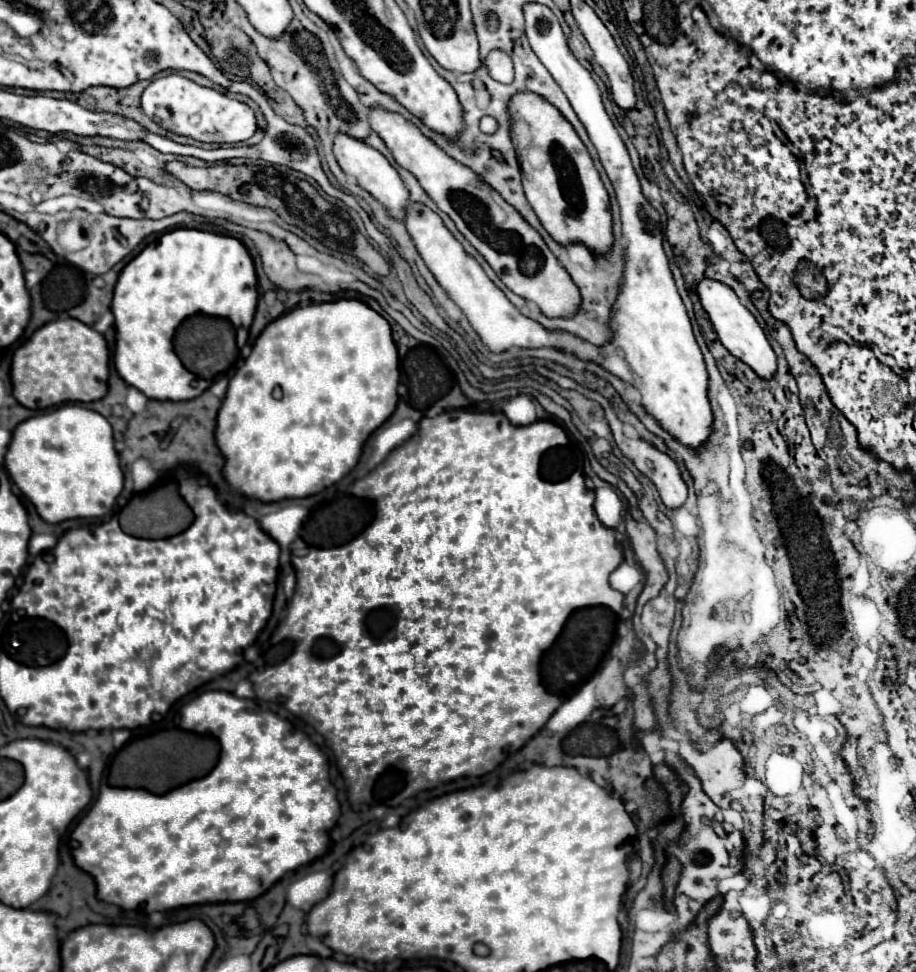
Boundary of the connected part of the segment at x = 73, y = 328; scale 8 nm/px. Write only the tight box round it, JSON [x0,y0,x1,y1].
[12,318,108,410]

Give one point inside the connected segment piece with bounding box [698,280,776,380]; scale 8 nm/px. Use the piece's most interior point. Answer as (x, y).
(737, 329)

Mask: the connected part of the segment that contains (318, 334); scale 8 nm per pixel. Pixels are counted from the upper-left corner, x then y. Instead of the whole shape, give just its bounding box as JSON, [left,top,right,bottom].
[214,300,398,502]

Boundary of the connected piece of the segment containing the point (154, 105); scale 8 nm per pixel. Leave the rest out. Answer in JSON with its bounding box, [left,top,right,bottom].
[142,74,256,144]

